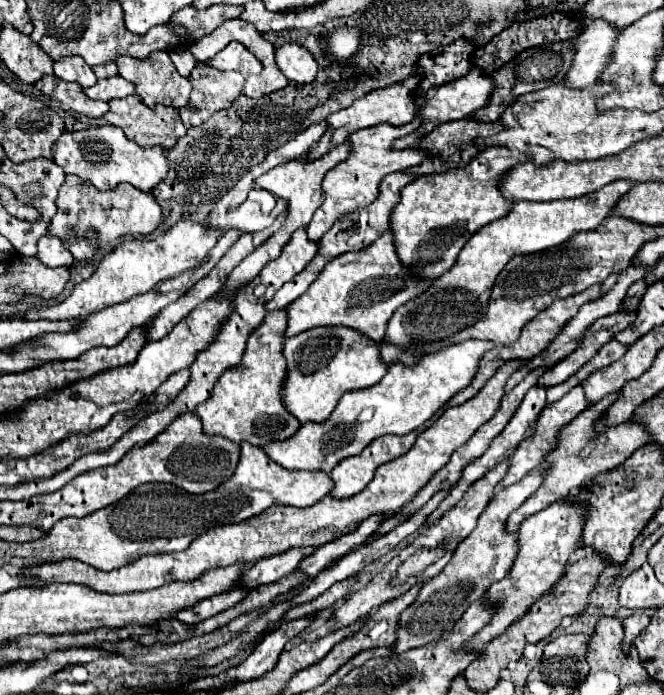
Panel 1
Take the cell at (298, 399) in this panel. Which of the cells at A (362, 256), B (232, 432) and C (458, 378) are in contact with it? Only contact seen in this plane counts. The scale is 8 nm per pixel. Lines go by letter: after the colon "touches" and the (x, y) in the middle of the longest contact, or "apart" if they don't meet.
A: touches (335, 325)
B: touches (282, 384)
C: touches (343, 395)

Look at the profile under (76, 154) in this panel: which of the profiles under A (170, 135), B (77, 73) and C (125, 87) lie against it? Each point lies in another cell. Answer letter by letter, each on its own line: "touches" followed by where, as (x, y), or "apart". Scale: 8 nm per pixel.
A: touches (135, 141)
B: apart
C: apart

